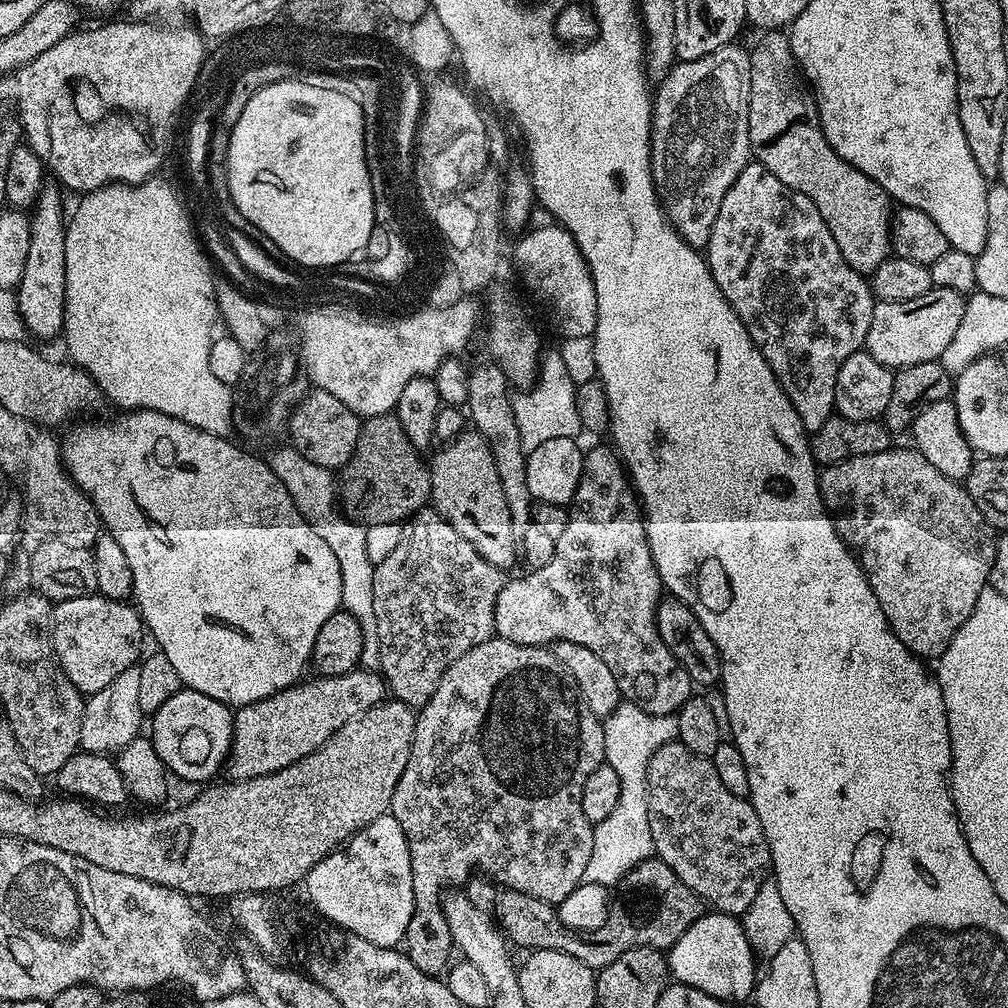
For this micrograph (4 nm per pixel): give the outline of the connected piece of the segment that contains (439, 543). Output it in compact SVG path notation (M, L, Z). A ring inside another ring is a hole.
M421 510L414 517L416 525L409 527L404 533L404 540L400 541L396 549L391 552L381 564L375 565L373 570L374 576L374 618L377 619L377 636L375 643L380 646L380 665L379 671L382 673L385 681L392 680L408 680L408 685L404 688L402 699L413 710L419 710L424 707L426 702L430 702L430 698L434 694L434 690L438 686L438 682L442 678L442 674L449 668L458 658L462 658L462 654L466 654L474 646L478 646L482 642L493 639L496 627L494 626L494 606L498 602L498 594L502 590L502 586L506 582L505 569L494 566L490 562L486 562L486 558L482 558L482 554L478 554L478 550L474 550L474 546L470 546L470 542L466 542L466 538L462 538L462 534L458 534L458 530L454 530L454 526L450 526L450 522L446 522L441 516L437 516L435 511Z

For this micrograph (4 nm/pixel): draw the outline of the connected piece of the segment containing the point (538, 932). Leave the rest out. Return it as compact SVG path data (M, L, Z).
M518 890L501 891L496 897L494 916L505 937L513 945L521 944L524 950L537 948L558 950L578 958L587 968L596 970L601 967L602 950L598 946L598 942L594 942L587 935L574 934L571 928L566 927L560 921L557 909L553 905L547 904L542 898L530 898L530 894L522 894Z

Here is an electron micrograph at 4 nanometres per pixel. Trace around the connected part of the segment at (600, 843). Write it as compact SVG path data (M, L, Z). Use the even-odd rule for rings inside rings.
M621 702L603 721L604 758L618 774L621 794L614 812L594 827L594 850L590 862L586 862L584 883L615 886L634 866L653 859L656 847L650 834L648 817L648 787L646 766L650 758L662 746L673 743L678 737L678 722L675 715L655 716L642 710L637 704Z

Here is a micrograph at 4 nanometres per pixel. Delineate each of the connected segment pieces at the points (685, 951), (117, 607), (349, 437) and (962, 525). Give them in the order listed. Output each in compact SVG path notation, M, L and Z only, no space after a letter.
M715 910L700 916L678 942L667 949L666 959L671 979L677 984L702 990L714 998L731 1002L753 995L758 983L758 961L737 917Z
M99 594L70 598L57 603L52 610L52 641L56 647L56 657L60 660L62 670L79 692L91 694L102 690L102 686L114 682L122 670L133 667L141 659L140 647L146 640L144 619L131 603L123 600L111 600Z
M312 390L305 395L292 410L288 417L286 433L292 447L298 454L304 455L317 466L324 466L331 470L339 470L348 463L358 446L358 434L362 423L349 406L343 405L338 398L324 391Z
M893 446L887 448L885 452L862 454L862 458L850 458L846 462L827 465L819 473L820 493L824 504L828 507L829 514L832 515L832 520L836 523L836 533L844 539L844 544L852 551L852 555L860 563L860 567L864 569L870 590L874 594L874 598L878 598L878 606L882 606L882 614L886 614L893 634L916 656L932 662L943 654L946 646L950 646L950 638L954 638L954 634L962 626L962 622L966 622L966 618L970 618L970 610L974 610L974 606L981 603L983 596L980 595L983 594L984 588L986 592L989 587L988 575L994 566L997 533L988 524L982 510L971 500L963 483L946 478L946 474L942 474L942 470L937 470L935 466L930 466L930 462L926 462L926 458L922 458L922 454L917 452L915 447L907 447Z

